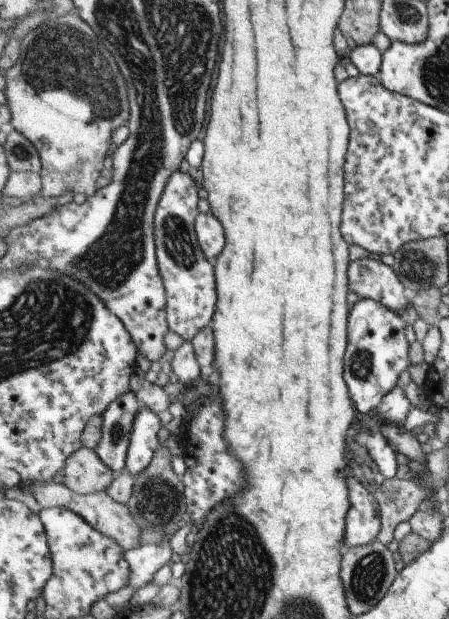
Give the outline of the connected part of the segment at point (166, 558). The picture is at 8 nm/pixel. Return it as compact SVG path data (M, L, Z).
M163 537L157 543L140 544L137 548L127 549L123 557L131 567L131 583L127 587L135 590L151 583L155 573L163 565L171 565L176 559L171 547L171 537Z

